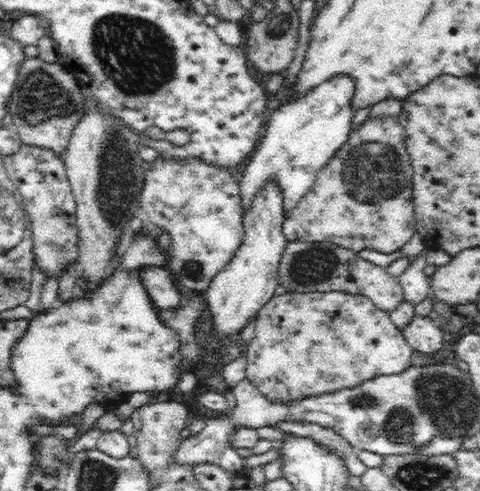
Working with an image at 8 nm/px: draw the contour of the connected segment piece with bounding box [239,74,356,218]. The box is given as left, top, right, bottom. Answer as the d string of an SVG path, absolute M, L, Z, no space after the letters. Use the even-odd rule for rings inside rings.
M347 74L336 75L309 91L304 98L284 104L270 113L266 134L250 155L250 162L240 178L240 207L242 214L248 210L252 198L268 182L280 186L283 198L284 218L306 194L316 178L316 173L331 160L340 146L350 137L352 97L355 82Z

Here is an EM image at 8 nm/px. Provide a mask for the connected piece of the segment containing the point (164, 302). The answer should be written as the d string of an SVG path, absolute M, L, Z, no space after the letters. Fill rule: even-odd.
M146 267L139 275L146 291L152 296L152 301L156 302L156 306L166 311L175 311L177 306L180 306L182 296L166 268Z

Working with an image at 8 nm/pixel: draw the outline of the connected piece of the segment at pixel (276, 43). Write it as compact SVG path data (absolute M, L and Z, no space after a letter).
M264 21L253 23L244 35L248 60L254 66L254 72L260 75L285 73L294 58L298 44L298 28L290 28L284 36L272 38L270 28Z

